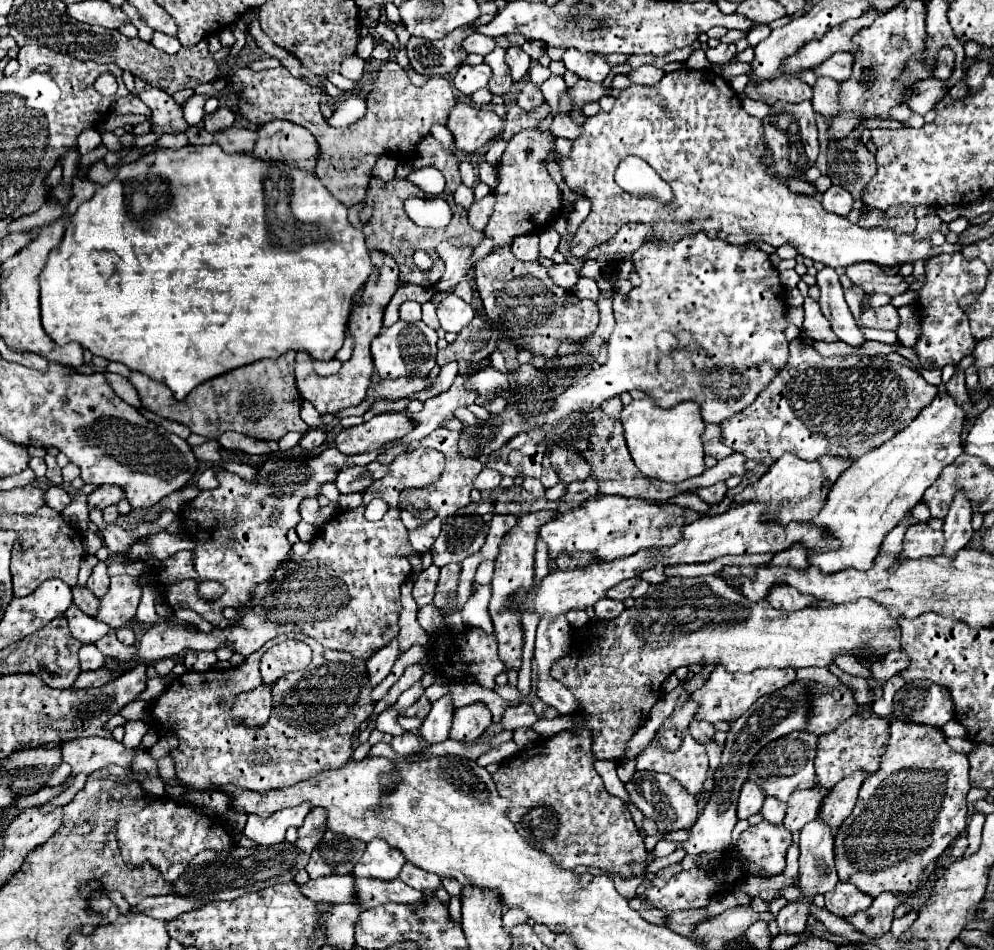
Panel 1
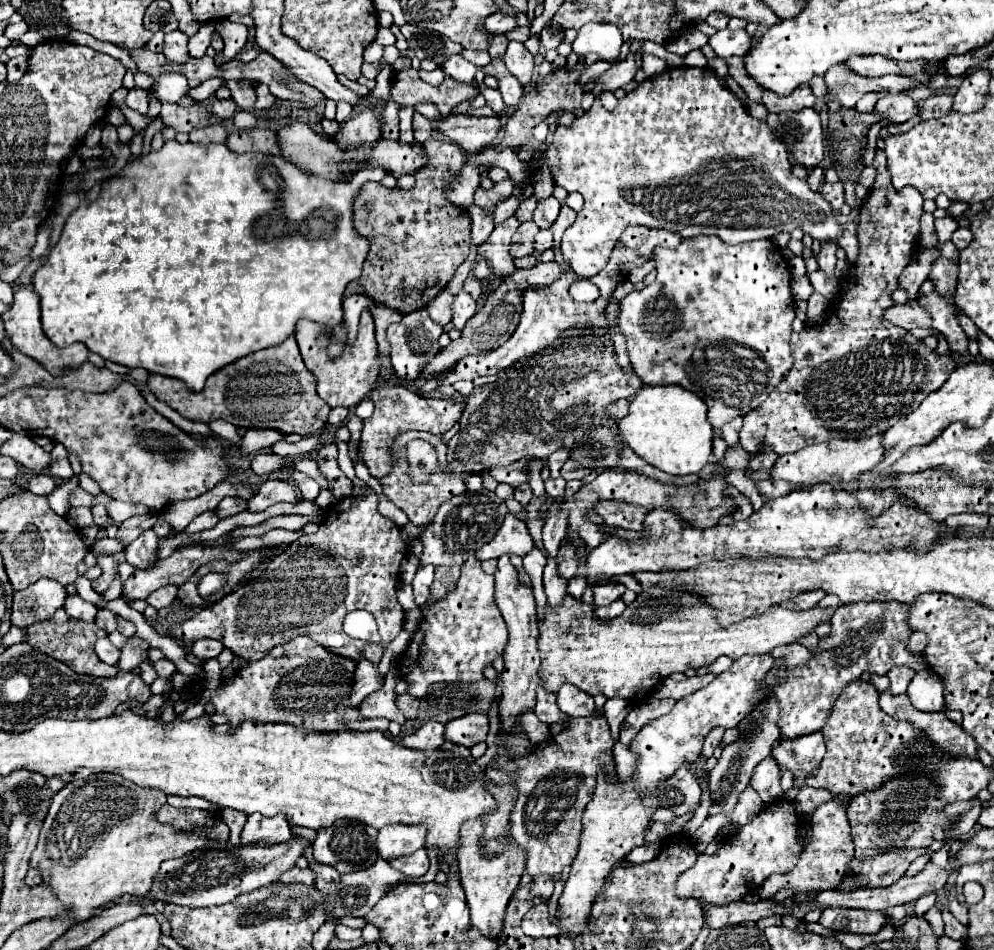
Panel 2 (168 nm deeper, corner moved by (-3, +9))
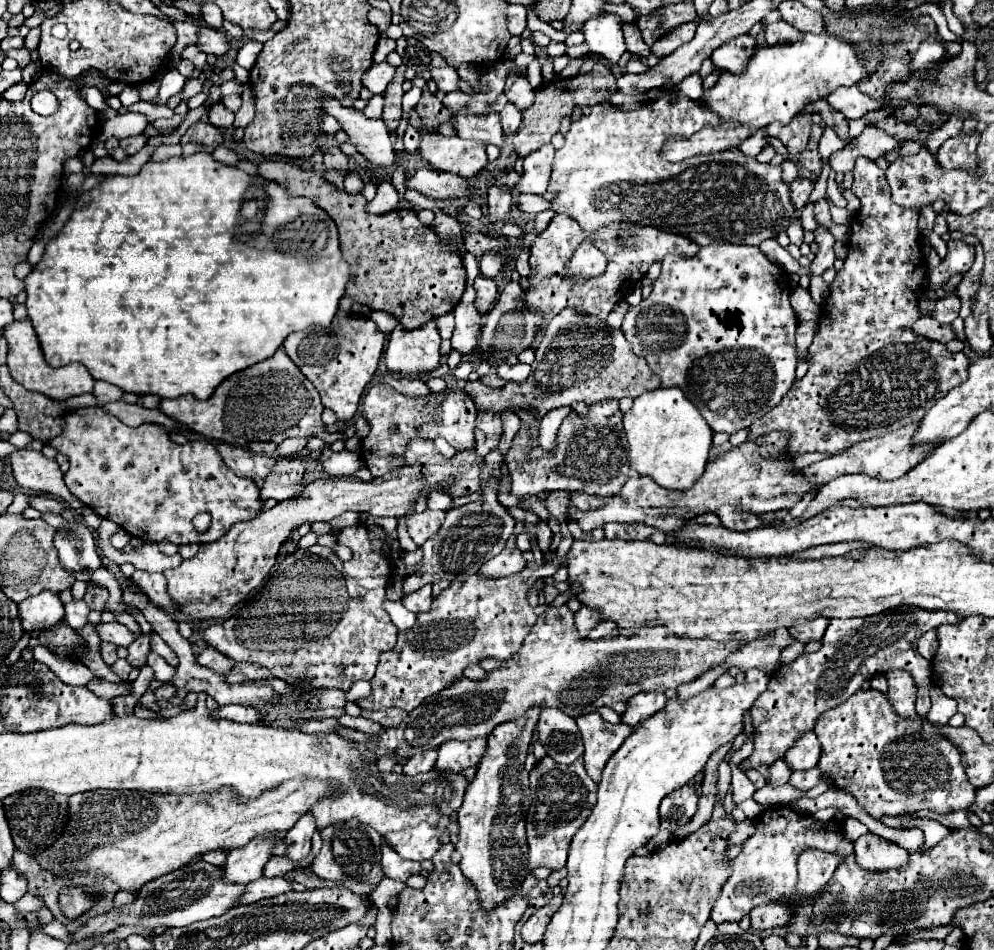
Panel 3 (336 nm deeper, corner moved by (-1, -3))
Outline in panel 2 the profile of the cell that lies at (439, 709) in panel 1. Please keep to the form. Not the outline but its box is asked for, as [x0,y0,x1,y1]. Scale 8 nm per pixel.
[401,722,445,752]

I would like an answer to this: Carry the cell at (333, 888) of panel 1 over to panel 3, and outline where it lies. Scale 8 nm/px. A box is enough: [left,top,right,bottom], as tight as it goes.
[243,876,293,904]

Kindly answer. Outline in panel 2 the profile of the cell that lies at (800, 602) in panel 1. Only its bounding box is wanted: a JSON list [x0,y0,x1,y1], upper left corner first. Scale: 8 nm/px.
[781,590,825,610]

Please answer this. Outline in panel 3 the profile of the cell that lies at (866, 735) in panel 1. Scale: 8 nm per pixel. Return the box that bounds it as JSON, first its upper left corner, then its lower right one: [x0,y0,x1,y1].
[813,688,977,820]

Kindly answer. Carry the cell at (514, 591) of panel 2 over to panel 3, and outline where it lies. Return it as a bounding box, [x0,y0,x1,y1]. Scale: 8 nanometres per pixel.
[455,708,541,912]

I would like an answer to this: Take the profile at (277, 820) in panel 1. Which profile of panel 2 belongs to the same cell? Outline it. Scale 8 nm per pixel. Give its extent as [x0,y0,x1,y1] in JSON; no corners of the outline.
[241,814,291,844]

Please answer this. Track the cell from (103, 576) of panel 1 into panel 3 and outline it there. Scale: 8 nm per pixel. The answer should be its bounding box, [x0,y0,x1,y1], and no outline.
[83,586,107,610]

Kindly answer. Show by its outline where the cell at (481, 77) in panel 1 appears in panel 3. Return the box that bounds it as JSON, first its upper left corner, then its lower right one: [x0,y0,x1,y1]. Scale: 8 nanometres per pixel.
[431,66,459,92]

